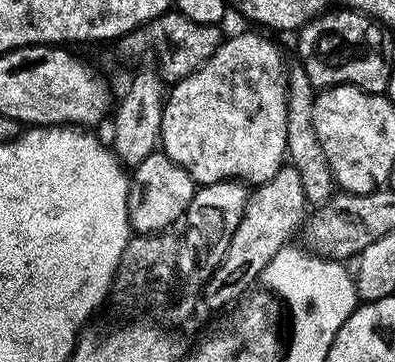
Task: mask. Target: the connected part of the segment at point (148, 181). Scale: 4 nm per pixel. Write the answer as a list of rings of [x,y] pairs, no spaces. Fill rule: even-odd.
[[[156,149],[145,161],[134,164],[129,175],[131,188],[127,198],[127,212],[132,232],[141,235],[154,235],[168,230],[171,222],[178,220],[187,212],[189,201],[193,201],[193,193],[197,186],[195,178],[177,161]]]

